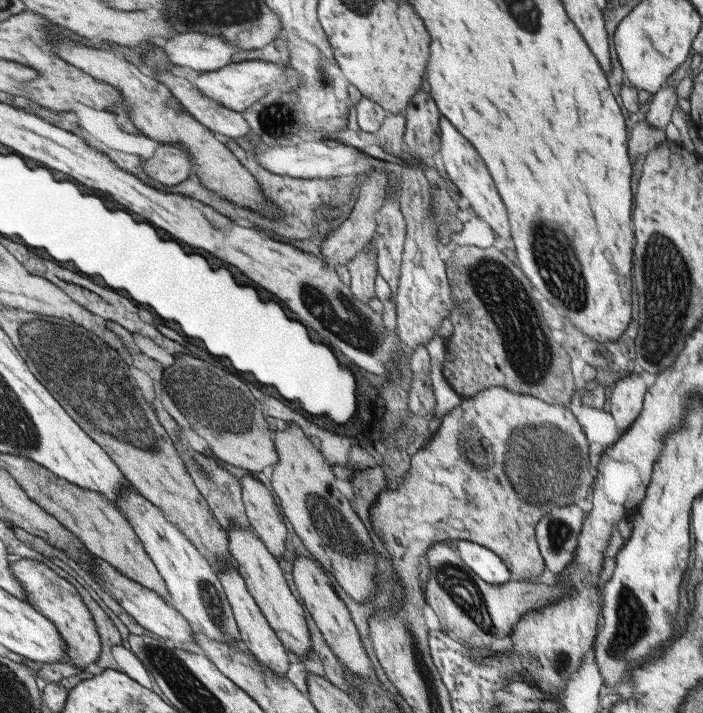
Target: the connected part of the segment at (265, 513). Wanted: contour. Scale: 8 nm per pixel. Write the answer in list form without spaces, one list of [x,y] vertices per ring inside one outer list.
[[[252,474],[243,475],[240,481],[241,500],[246,518],[253,533],[259,537],[268,552],[280,560],[285,550],[287,528],[273,494]]]

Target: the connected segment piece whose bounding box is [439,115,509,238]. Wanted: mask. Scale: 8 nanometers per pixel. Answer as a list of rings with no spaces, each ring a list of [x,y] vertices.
[[[443,115],[439,116],[439,125],[439,153],[447,178],[456,186],[459,195],[468,200],[473,215],[477,214],[483,222],[487,222],[491,226],[491,230],[499,238],[509,238],[509,224],[507,224],[505,208],[503,208],[499,196],[497,196],[497,190],[493,186],[493,180],[491,180],[491,176],[489,176],[483,160],[473,150],[473,146],[453,128],[453,125]]]

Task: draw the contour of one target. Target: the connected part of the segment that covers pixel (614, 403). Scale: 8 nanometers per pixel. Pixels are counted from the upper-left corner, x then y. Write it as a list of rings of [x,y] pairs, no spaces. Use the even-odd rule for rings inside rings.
[[[636,371],[624,373],[624,377],[614,382],[609,396],[609,414],[614,418],[616,434],[623,433],[640,414],[647,386],[643,373]]]

